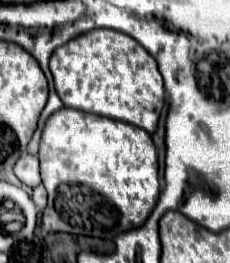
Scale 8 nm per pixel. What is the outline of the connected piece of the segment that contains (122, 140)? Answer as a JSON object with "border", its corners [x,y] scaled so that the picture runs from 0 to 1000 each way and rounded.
{"border":[[[270,407],[209,445],[183,490],[165,597],[183,696],[209,726],[209,779],[183,817],[183,856],[200,863],[200,878],[487,909],[513,886],[609,863],[652,825],[687,764],[696,688],[678,559],[661,544],[661,521],[574,468],[530,468],[478,445]]]}

